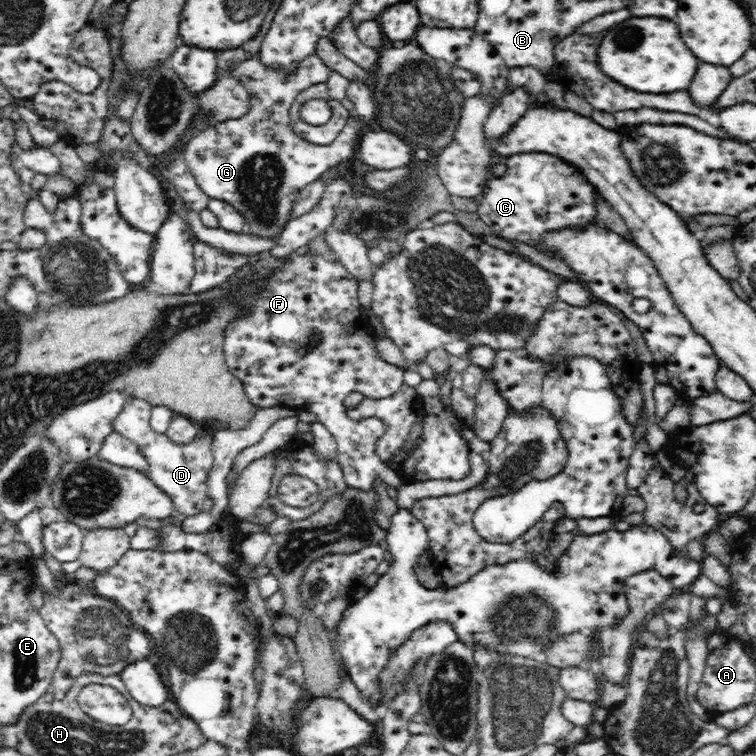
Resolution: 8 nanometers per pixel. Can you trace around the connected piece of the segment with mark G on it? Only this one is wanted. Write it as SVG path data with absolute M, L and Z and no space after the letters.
M318 56L313 59L302 59L294 74L269 70L255 57L239 62L222 73L222 75L231 76L247 90L248 110L238 118L224 120L216 126L197 132L185 144L183 158L190 173L197 180L198 187L210 199L226 201L245 218L247 226L242 229L242 232L252 233L253 237L260 238L278 236L290 221L300 192L306 186L317 182L326 170L355 156L359 139L365 130L363 122L356 115L348 117L342 132L331 145L326 146L318 146L315 143L306 142L303 138L298 138L298 135L294 136L294 131L289 127L289 110L298 93L314 83L324 83L330 71L334 70L324 64L324 61Z

